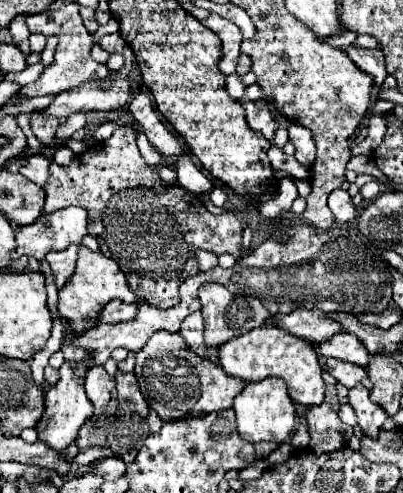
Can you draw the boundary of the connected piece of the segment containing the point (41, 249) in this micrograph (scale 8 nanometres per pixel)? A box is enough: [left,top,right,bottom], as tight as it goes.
[16,206,88,260]

